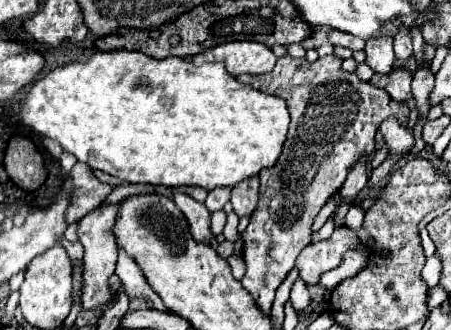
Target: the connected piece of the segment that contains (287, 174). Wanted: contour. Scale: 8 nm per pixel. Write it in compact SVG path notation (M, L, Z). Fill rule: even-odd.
M290 55L278 59L276 67L266 75L240 75L242 83L252 85L258 91L272 93L282 97L288 103L290 109L290 131L288 139L284 143L284 151L274 167L264 169L260 173L260 203L256 211L250 215L250 223L246 231L242 233L244 251L242 257L246 261L246 273L244 273L244 289L254 297L258 307L264 313L270 313L274 293L278 285L284 281L288 271L294 267L294 261L298 253L312 243L312 221L318 215L318 211L324 207L324 203L342 187L348 169L354 167L360 153L370 155L374 149L374 135L380 127L380 123L386 117L396 117L400 125L406 125L408 121L408 107L404 103L392 101L386 91L380 87L374 87L362 79L356 77L356 73L348 73L342 69L342 59L338 55L326 55L320 57L314 63L308 63L306 59L294 59Z

